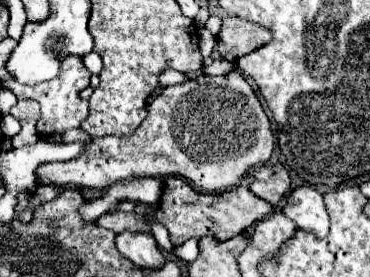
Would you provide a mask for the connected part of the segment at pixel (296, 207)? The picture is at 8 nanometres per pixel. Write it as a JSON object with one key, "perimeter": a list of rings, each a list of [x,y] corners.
{"perimeter":[[[311,185],[293,189],[283,205],[283,213],[293,219],[299,229],[311,231],[317,237],[329,235],[329,215],[325,211],[323,195]]]}

